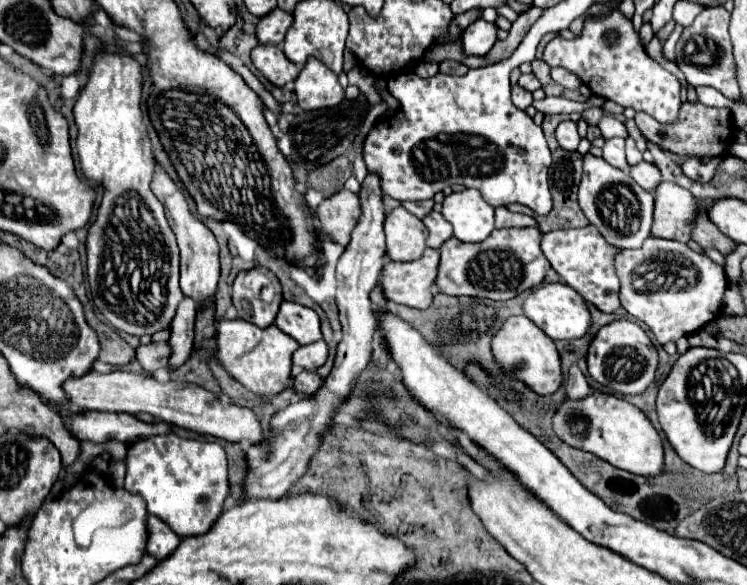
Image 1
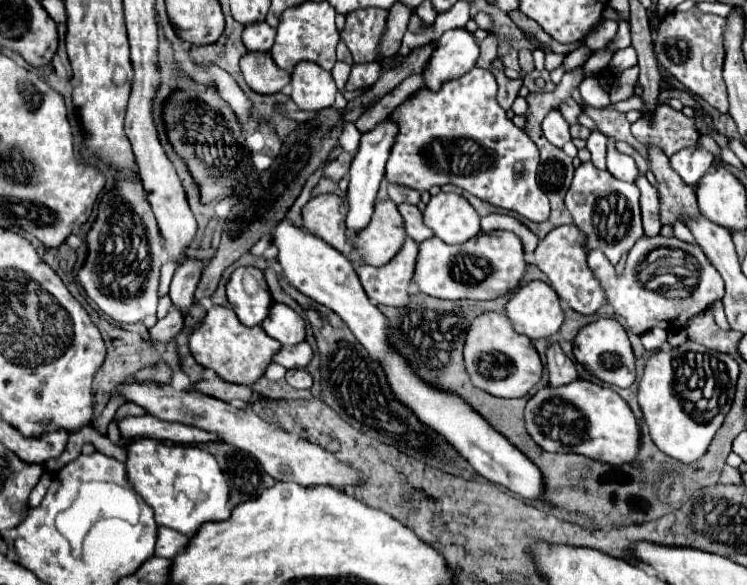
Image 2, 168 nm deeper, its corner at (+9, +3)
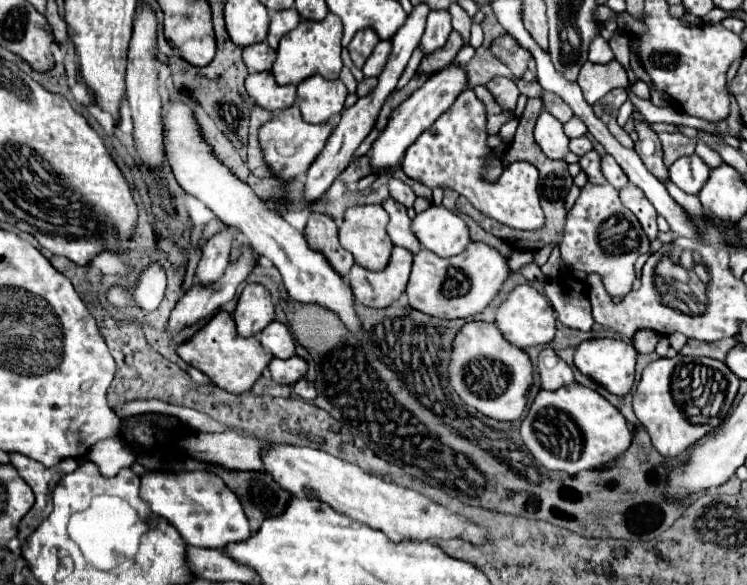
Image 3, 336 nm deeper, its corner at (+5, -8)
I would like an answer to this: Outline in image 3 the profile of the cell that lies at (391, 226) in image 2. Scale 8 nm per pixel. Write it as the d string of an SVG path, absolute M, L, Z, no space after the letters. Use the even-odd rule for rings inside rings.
M378 204L350 206L340 226L340 244L348 250L356 264L382 270L390 256L390 238L386 236L386 210Z

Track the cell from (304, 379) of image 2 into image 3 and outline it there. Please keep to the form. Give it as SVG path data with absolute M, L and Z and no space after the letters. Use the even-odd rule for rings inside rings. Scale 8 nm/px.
M300 378L296 384L294 384L294 394L300 396L302 400L308 400L312 402L316 398L316 388L314 388L314 382L306 380L306 378Z

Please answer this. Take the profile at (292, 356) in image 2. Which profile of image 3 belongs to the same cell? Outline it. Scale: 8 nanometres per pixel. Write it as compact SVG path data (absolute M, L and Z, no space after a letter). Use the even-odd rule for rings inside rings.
M290 356L290 358L286 358L286 360L274 358L274 360L268 364L268 370L270 370L274 382L292 386L294 382L298 382L298 380L306 374L308 364L306 364L300 356Z

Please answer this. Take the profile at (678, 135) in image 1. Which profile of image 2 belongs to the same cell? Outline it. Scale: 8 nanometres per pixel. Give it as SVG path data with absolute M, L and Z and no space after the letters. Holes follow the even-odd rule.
M662 103L650 115L642 115L632 123L632 135L644 145L660 147L668 157L684 147L694 147L700 139L696 119Z

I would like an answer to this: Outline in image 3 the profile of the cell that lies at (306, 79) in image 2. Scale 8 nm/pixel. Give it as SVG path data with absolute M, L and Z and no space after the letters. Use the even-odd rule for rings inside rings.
M310 76L298 84L296 106L302 118L310 124L324 124L332 114L344 110L348 90L342 80L324 80L322 76Z

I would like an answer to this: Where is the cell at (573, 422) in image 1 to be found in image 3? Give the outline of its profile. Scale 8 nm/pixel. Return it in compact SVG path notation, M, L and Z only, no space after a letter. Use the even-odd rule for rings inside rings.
M576 382L554 392L540 390L522 422L520 434L526 448L544 468L564 470L568 474L608 466L632 442L626 418L596 390Z

